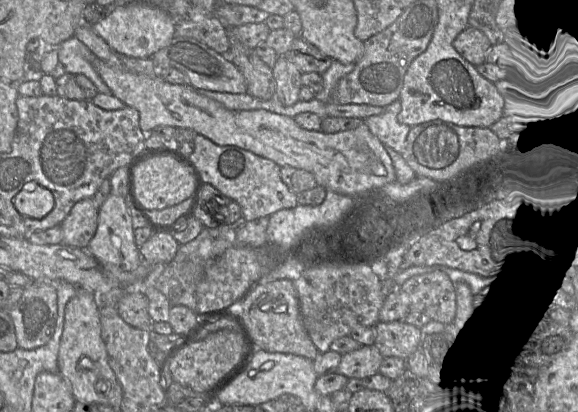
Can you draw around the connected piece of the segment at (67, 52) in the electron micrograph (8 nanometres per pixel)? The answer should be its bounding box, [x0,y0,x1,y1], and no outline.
[58,36,112,95]

